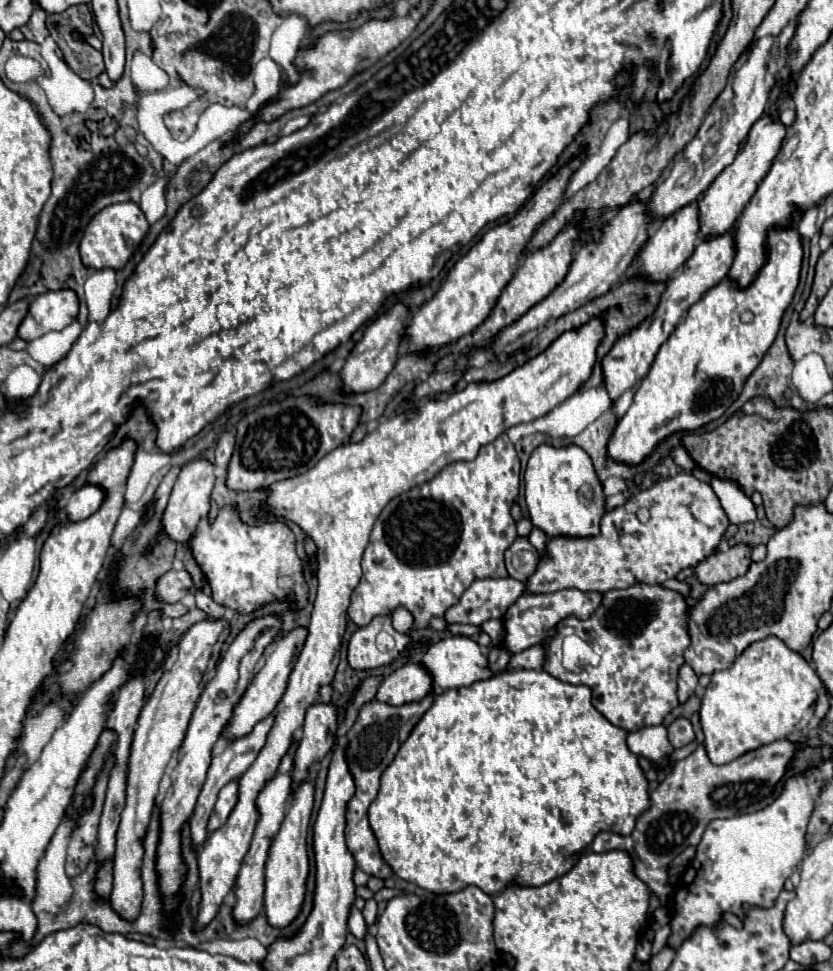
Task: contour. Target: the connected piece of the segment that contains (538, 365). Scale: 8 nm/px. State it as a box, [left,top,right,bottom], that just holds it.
[195,318,603,930]

